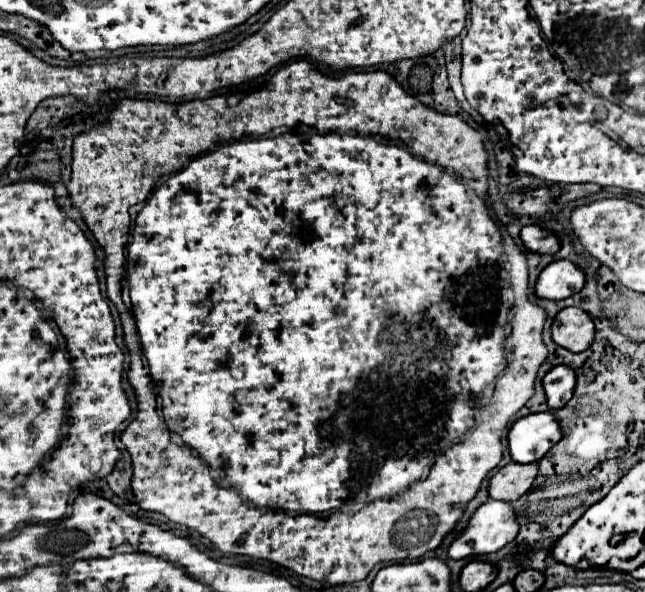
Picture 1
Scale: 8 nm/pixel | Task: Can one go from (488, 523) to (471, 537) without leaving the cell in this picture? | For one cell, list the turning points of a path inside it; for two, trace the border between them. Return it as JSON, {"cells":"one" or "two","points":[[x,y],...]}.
{"cells":"one","points":[[480,531]]}

